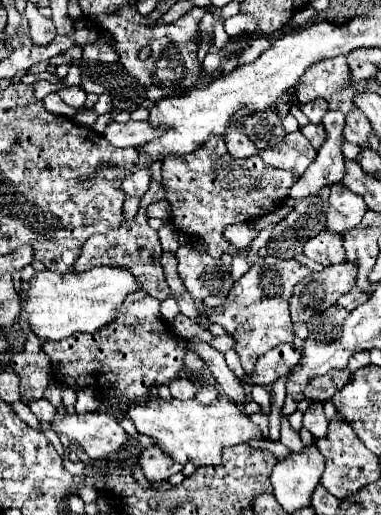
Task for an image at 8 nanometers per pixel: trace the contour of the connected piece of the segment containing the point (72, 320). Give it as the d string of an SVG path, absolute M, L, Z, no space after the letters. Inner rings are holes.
M92 267L84 273L56 273L46 269L42 273L36 273L30 283L32 287L28 291L28 299L22 301L24 309L30 313L30 329L40 339L52 341L66 339L72 333L96 333L100 327L116 319L116 311L120 309L128 293L142 289L130 271L124 271L120 267Z

